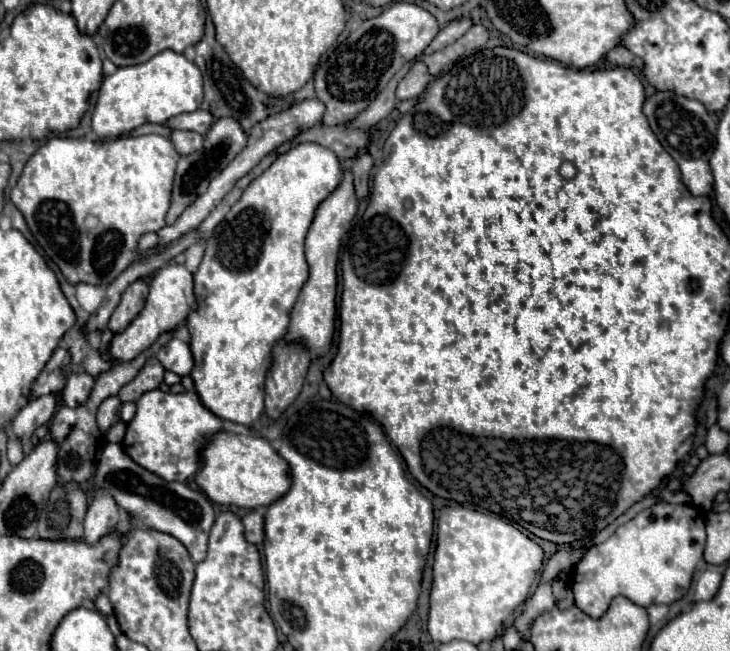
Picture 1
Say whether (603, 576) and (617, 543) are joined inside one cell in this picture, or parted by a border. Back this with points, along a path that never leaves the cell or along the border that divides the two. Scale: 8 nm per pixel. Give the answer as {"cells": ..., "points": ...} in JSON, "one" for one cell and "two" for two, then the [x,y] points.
{"cells":"one","points":[[611,569]]}

